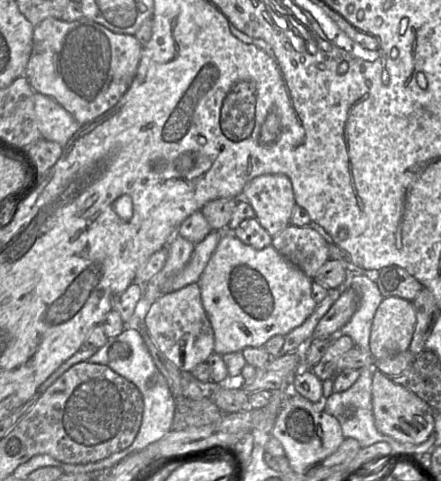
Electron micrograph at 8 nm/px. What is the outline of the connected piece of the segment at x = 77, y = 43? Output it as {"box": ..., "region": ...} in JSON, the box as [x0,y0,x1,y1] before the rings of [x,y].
{"box":[24,18,142,125],"region":[[[46,18],[33,30],[32,51],[24,76],[35,92],[55,99],[74,119],[85,125],[113,108],[126,93],[137,73],[142,47],[134,35],[115,33],[83,18],[67,22]]]}

